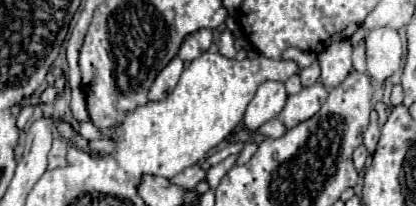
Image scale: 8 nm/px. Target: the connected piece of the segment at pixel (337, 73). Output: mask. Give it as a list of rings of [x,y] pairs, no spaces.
[[[341,39],[331,43],[323,53],[317,55],[319,67],[321,67],[321,83],[327,89],[337,87],[347,73],[353,69],[351,65],[351,53],[353,53],[353,45],[349,39]]]

